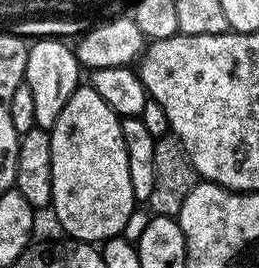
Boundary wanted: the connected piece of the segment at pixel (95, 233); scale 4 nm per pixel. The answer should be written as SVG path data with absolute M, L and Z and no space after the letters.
M90 84L78 86L50 128L52 212L55 212L64 234L76 241L98 244L119 237L128 224L132 206L137 205L134 188L130 188L130 164L122 136L121 117L114 113Z

